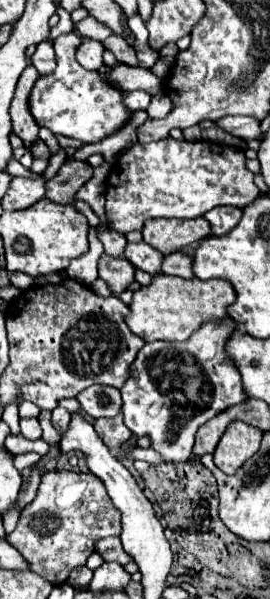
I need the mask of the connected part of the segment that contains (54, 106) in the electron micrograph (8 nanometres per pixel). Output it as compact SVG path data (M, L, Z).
M74 31L54 39L58 65L52 75L40 77L34 85L30 95L30 113L40 127L46 127L56 135L72 137L82 143L98 143L122 129L130 121L132 111L124 105L126 91L112 87L98 75L98 71L88 71L76 61L78 45L80 37Z

